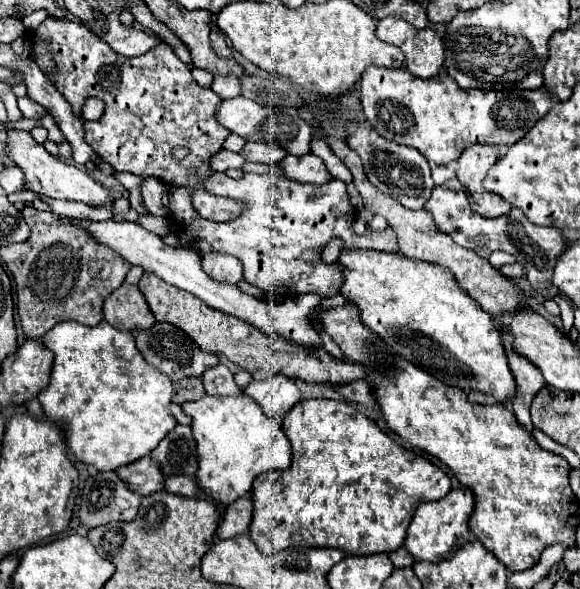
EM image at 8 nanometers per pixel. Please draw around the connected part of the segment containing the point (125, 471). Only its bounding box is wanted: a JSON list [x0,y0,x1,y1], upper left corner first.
[116,456,164,496]

